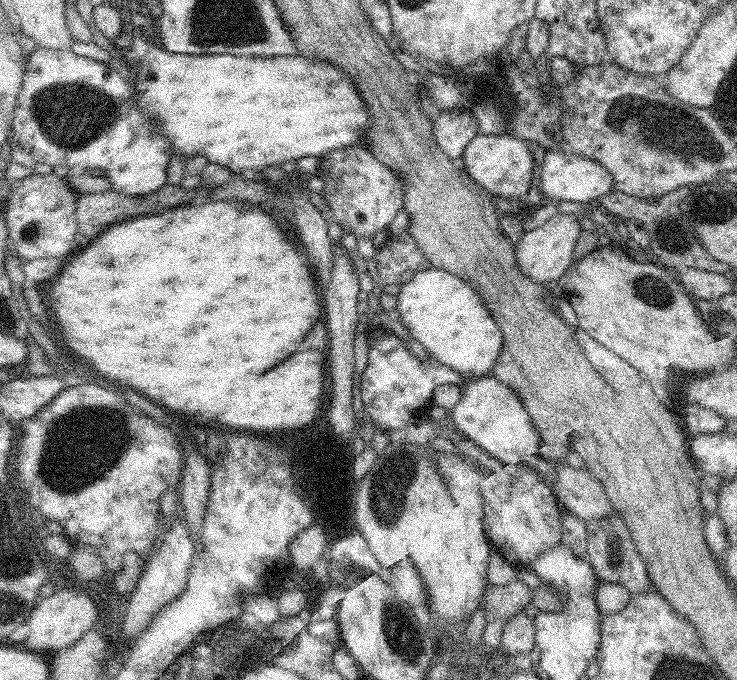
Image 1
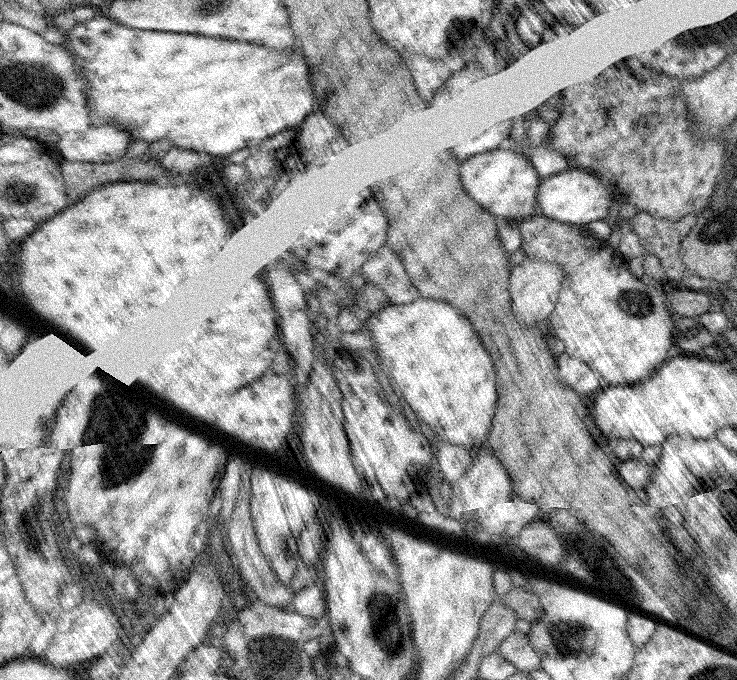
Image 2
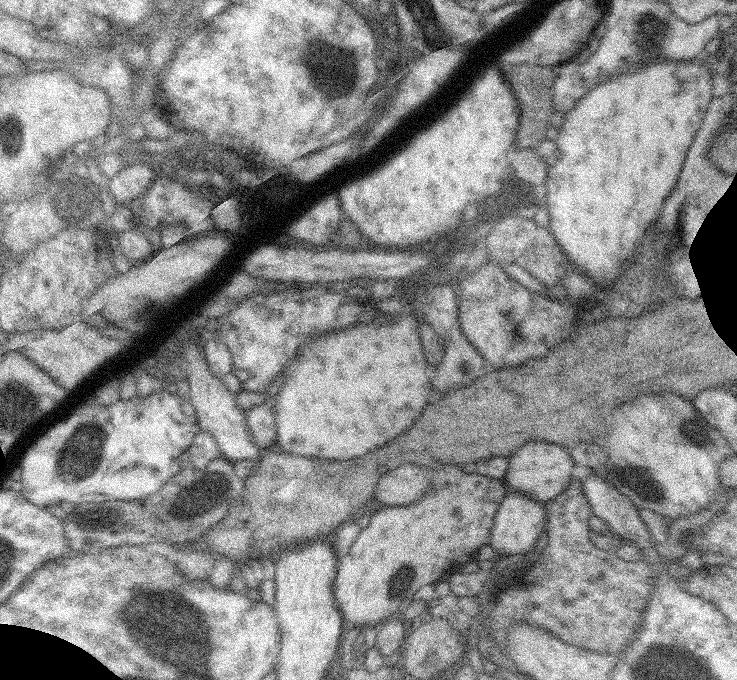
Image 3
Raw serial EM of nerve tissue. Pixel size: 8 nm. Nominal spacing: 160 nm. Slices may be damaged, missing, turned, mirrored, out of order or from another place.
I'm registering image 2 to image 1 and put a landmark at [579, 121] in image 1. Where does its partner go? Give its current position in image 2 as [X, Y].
[601, 130]

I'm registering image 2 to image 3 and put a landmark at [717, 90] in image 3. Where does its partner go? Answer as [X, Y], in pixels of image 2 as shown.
[69, 15]

